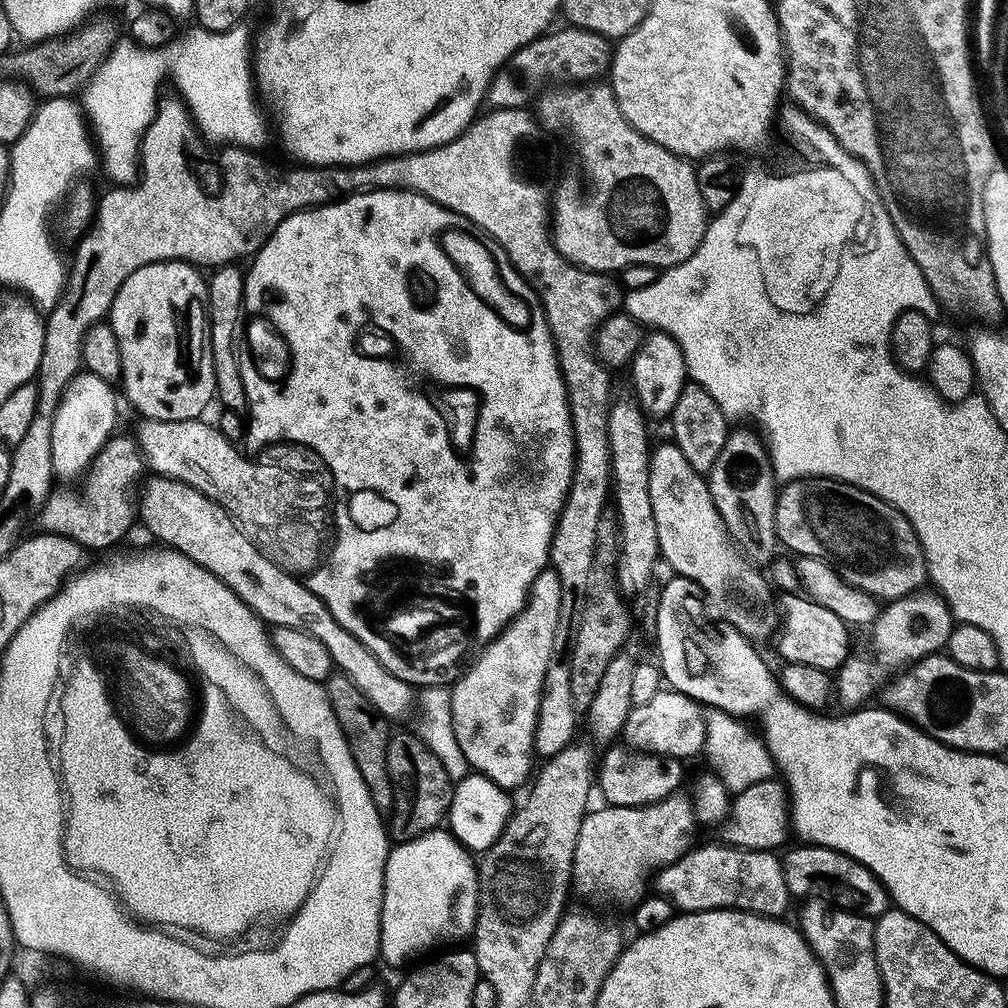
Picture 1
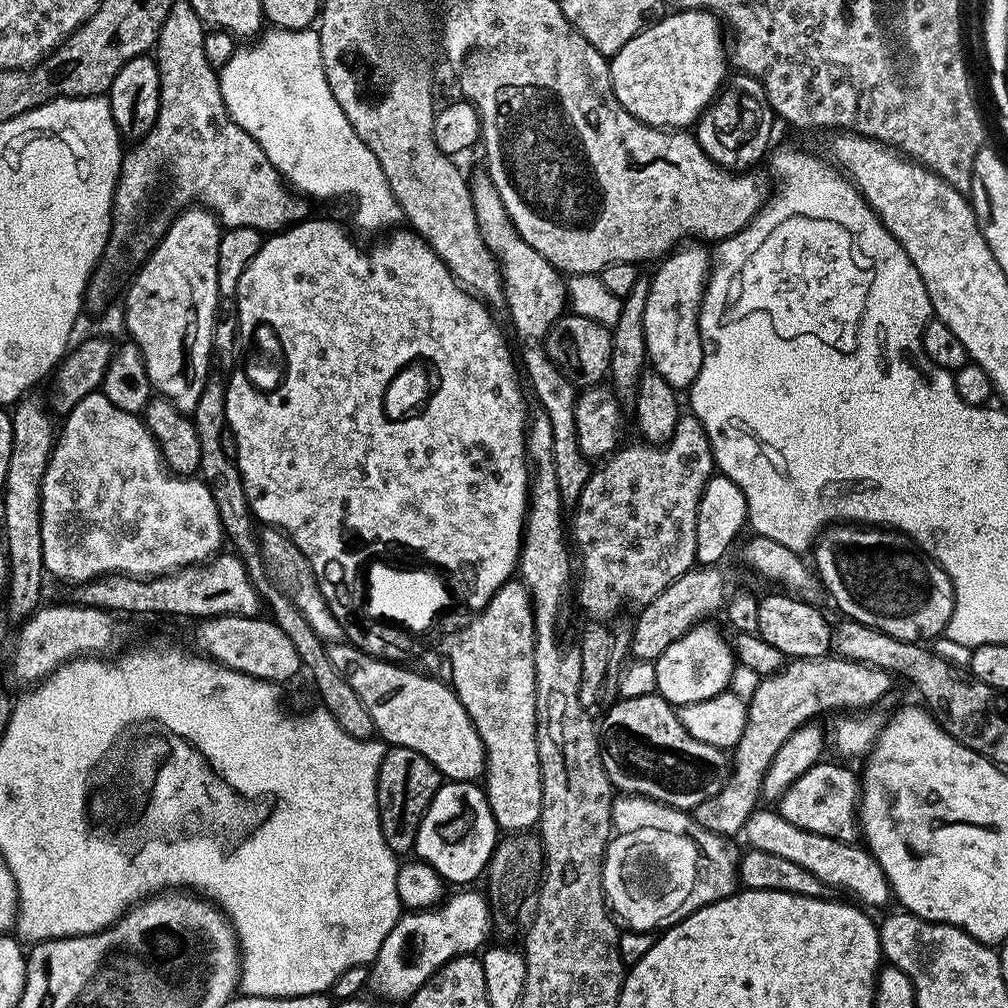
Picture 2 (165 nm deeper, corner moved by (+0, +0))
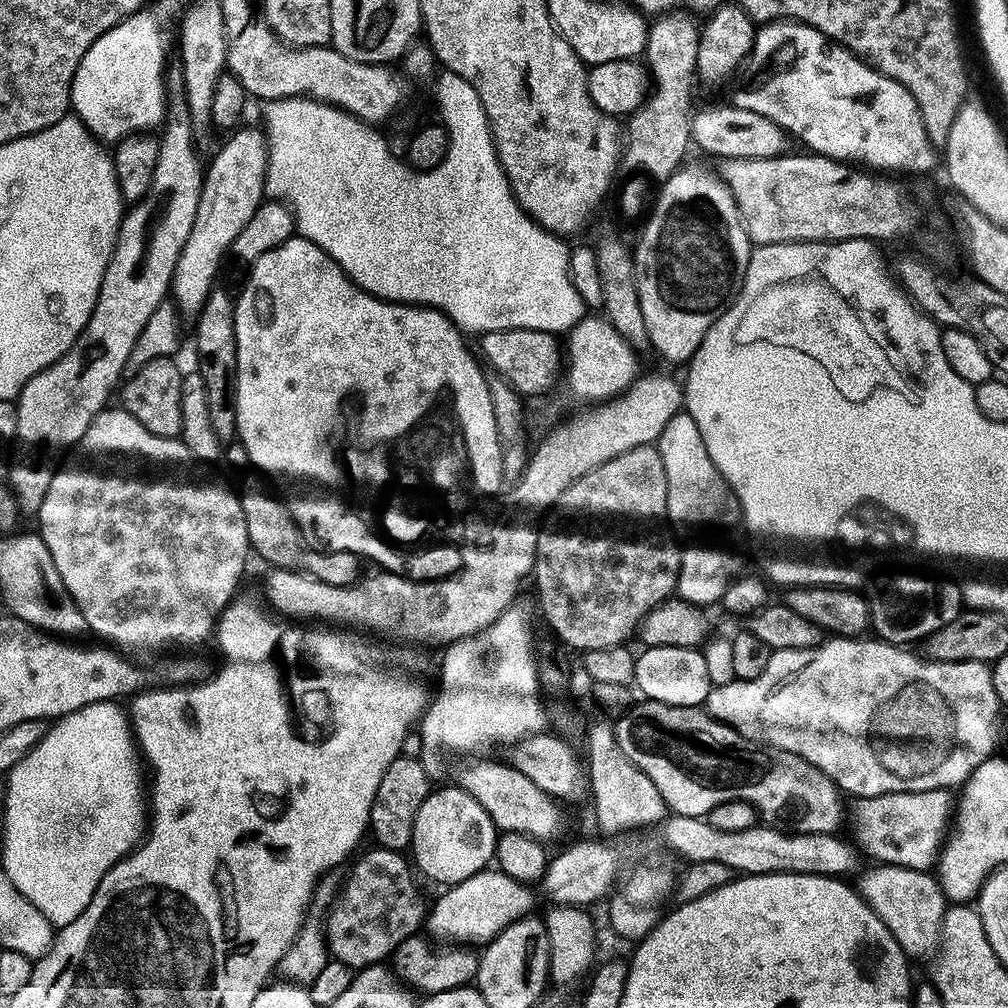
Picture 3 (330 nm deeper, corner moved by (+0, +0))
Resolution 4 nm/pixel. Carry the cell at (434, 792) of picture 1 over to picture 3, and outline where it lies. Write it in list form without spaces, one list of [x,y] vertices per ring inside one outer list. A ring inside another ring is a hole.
[[[401,754],[394,762],[390,762],[390,766],[386,766],[386,774],[382,774],[382,782],[378,782],[378,794],[374,794],[368,819],[371,835],[376,835],[375,843],[379,847],[403,853],[411,845],[414,822],[429,791],[429,776],[415,755]]]

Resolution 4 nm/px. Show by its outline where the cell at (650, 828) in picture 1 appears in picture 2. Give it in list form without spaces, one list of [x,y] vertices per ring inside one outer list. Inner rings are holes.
[[[825,654],[815,660],[792,658],[779,671],[763,677],[747,705],[745,730],[734,747],[728,780],[714,798],[698,805],[694,818],[714,834],[725,838],[739,837],[752,812],[758,808],[763,776],[782,742],[786,742],[794,730],[815,721],[815,716],[822,712],[834,708],[871,709],[868,708],[871,704],[878,703],[887,694],[892,680],[885,668],[860,664],[857,660],[846,660],[835,654]]]

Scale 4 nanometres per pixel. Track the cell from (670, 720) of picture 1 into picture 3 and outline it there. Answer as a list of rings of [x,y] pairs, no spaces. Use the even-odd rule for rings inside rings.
[[[828,638],[816,645],[815,648],[799,648],[798,650],[790,650],[789,648],[778,648],[773,651],[770,662],[766,662],[766,670],[756,679],[738,680],[726,684],[719,684],[711,687],[705,700],[706,710],[711,713],[716,720],[722,721],[724,724],[730,725],[736,732],[752,741],[758,741],[762,744],[769,744],[771,748],[781,748],[782,750],[790,750],[794,754],[798,754],[806,762],[810,762],[814,766],[818,766],[818,770],[825,772],[828,777],[836,783],[841,793],[847,794],[849,797],[858,796],[865,798],[869,796],[878,796],[882,794],[894,794],[895,791],[930,791],[939,788],[955,789],[957,786],[963,785],[964,781],[972,775],[973,770],[978,766],[982,766],[982,762],[986,762],[997,751],[996,743],[1000,740],[1000,711],[1002,705],[998,694],[994,690],[994,682],[992,681],[991,667],[982,662],[938,662],[937,660],[929,660],[923,655],[915,656],[912,650],[899,644],[889,644],[887,640],[879,638]],[[828,640],[828,641],[827,641]],[[898,698],[898,700],[894,700]],[[884,704],[890,704],[888,712],[886,708],[882,708]],[[926,706],[930,708],[932,716],[936,718],[934,722],[940,722],[940,732],[944,738],[932,738],[934,744],[930,748],[904,748],[904,744],[894,742],[894,738],[878,738],[880,730],[888,730],[890,734],[890,726],[886,728],[882,722],[884,718],[912,718],[912,714],[916,716],[924,716]],[[956,784],[956,786],[955,786]],[[849,792],[849,793],[848,793]]]

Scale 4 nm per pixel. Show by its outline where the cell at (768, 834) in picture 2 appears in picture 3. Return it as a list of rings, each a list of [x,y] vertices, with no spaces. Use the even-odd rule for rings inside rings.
[[[888,864],[875,865],[874,869],[863,871],[856,882],[856,889],[883,924],[887,927],[906,956],[915,959],[933,955],[939,947],[944,916],[948,909],[947,893],[939,879],[930,872],[906,869]]]

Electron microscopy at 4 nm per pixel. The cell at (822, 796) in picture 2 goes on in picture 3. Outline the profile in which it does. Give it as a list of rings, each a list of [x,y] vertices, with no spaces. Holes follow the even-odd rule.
[[[946,788],[914,792],[895,791],[894,794],[865,797],[862,802],[864,807],[854,822],[853,841],[867,859],[870,857],[879,865],[929,871],[937,863],[943,849],[955,811],[955,801],[953,791]]]

